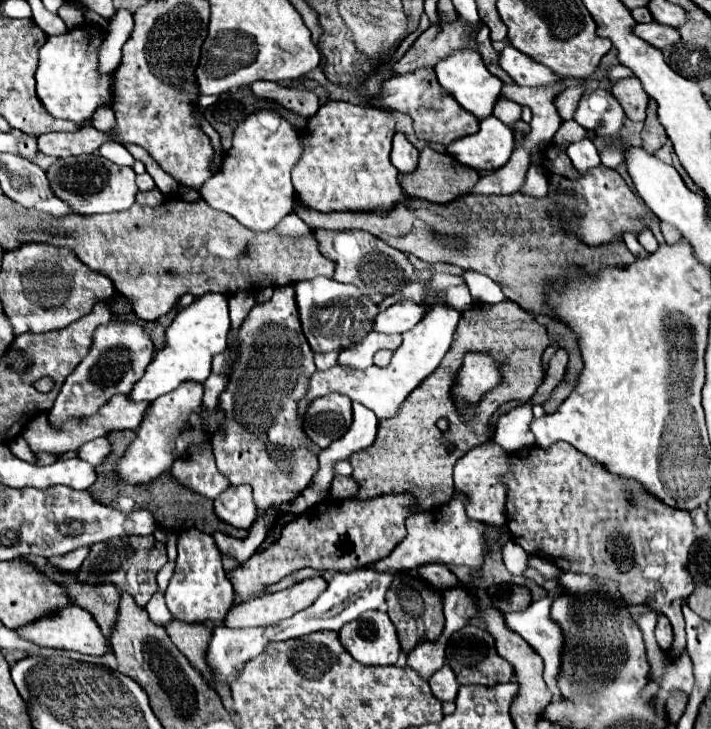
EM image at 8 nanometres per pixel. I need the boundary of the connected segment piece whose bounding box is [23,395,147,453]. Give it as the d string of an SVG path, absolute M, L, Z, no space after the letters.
M115 395L109 399L109 403L105 403L97 415L89 417L89 419L79 419L79 421L71 421L63 427L63 431L53 431L47 423L47 413L39 415L39 419L33 419L29 423L29 429L23 431L23 437L27 439L31 451L51 451L51 453L67 453L67 451L75 451L79 449L83 443L93 441L97 437L107 435L109 431L115 429L137 429L141 425L141 417L145 411L147 403L131 403L127 399L127 395Z

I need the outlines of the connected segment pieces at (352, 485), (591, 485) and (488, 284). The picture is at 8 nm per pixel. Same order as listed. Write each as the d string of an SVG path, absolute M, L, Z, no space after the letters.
M336 474L331 485L331 495L334 500L353 498L359 489L358 483L352 476Z
M563 441L541 451L539 447L517 451L509 457L509 465L511 473L505 479L509 485L507 527L513 535L511 539L519 543L529 555L545 557L559 569L599 575L617 581L623 599L629 605L643 603L669 617L675 633L671 655L679 655L685 647L685 621L681 605L693 591L693 579L685 569L689 561L689 549L695 543L695 525L691 521L691 515L687 511L663 505L655 497L645 495L637 485L633 487L637 495L635 507L631 507L623 495L623 487L627 485L623 479L607 473L599 463L591 461Z
M465 271L461 277L467 283L475 301L481 301L481 303L503 301L501 287L495 281L491 281L487 275L481 275L481 273L475 273L475 271Z

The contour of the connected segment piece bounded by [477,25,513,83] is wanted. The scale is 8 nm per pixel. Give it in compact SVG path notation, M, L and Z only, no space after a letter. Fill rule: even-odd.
M487 25L481 27L481 31L479 31L479 35L477 35L477 43L479 43L479 53L481 53L481 57L485 59L485 67L487 67L491 73L495 73L503 83L513 83L511 77L499 67L499 53L491 47L491 39L489 39L489 29L487 29Z

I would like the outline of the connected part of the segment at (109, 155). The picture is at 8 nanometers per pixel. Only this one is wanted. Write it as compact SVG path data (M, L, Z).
M115 141L103 143L103 147L99 147L99 153L101 153L105 159L113 161L115 165L127 165L127 167L133 167L133 163L135 163L133 155L131 155L123 145L119 145L119 143L115 143Z

